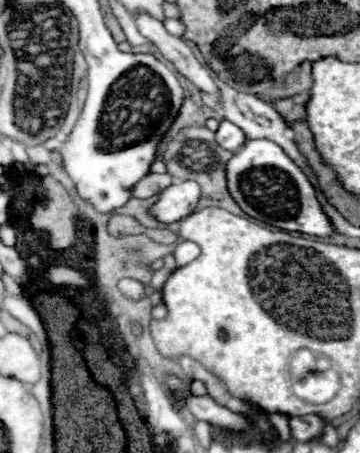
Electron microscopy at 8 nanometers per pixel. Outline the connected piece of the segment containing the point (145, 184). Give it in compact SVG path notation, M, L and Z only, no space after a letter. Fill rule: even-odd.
M150 173L148 177L144 177L144 181L136 183L136 189L132 191L134 197L138 199L148 199L158 195L160 191L168 189L174 183L174 179L170 175L158 175L158 173Z

